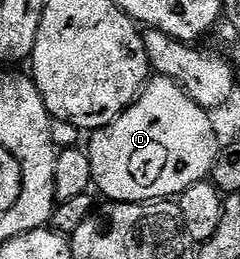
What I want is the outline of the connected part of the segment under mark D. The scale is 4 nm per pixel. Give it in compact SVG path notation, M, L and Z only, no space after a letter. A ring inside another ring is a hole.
M155 75L148 78L147 85L140 91L138 99L126 111L122 111L108 127L102 127L99 131L94 132L90 136L91 144L86 144L85 150L93 165L93 183L97 191L99 187L100 193L105 197L104 200L112 203L150 203L153 199L178 197L183 194L185 189L189 189L189 185L204 182L210 176L211 166L215 164L215 158L221 146L219 135L215 132L215 127L207 115L210 115L208 108L203 107L197 101L193 101L193 97L187 95L187 90L180 83L175 83L174 80L165 75Z

